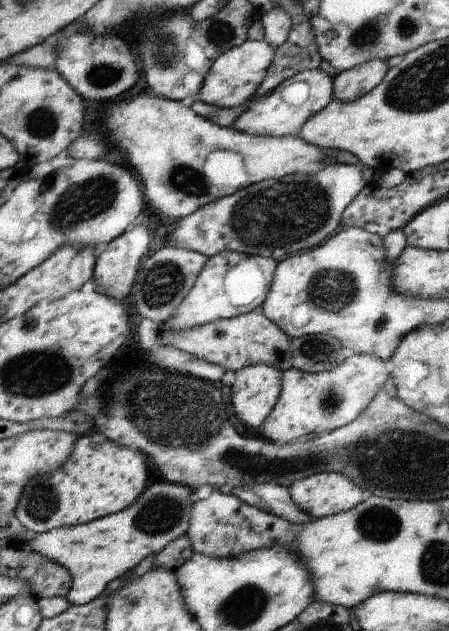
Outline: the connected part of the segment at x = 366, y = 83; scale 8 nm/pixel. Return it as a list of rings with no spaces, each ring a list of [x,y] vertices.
[[[368,61],[348,71],[341,71],[333,78],[333,99],[348,103],[356,101],[382,83],[390,67],[387,61]]]

